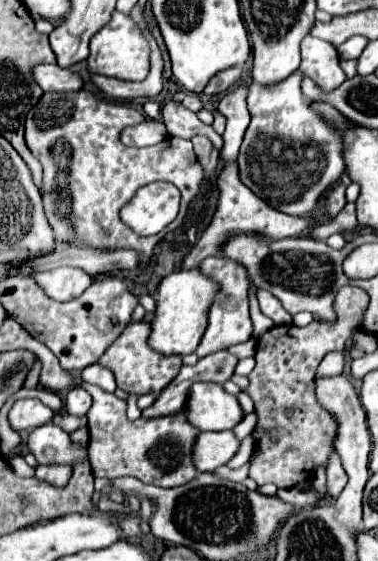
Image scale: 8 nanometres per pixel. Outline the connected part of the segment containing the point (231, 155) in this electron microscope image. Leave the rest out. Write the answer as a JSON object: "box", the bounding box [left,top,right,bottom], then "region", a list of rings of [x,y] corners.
{"box":[217,86,249,162],"region":[[[237,86],[235,90],[227,92],[217,106],[217,110],[227,120],[227,128],[223,134],[225,144],[221,148],[221,162],[237,162],[239,146],[249,126],[249,112],[247,112],[245,98],[247,98],[247,86]]]}

